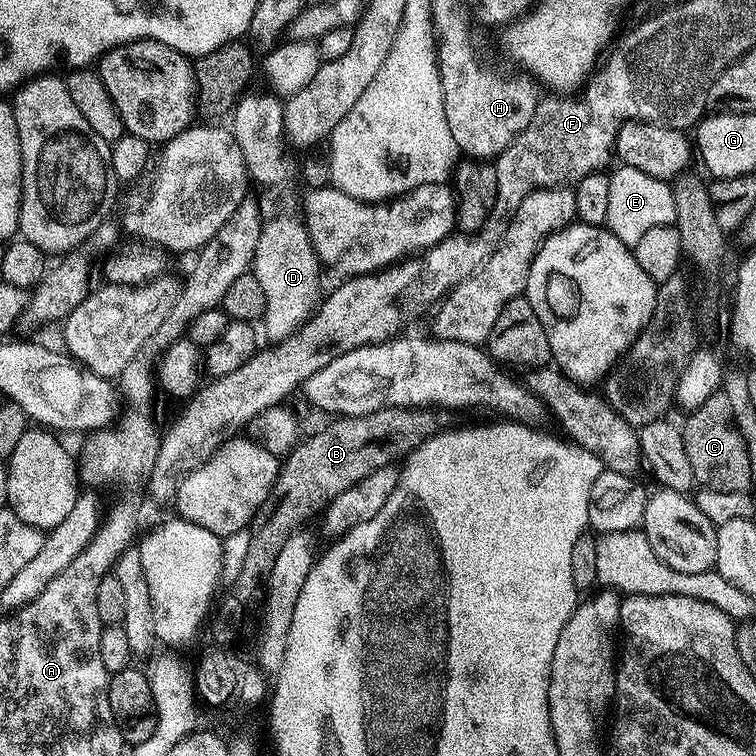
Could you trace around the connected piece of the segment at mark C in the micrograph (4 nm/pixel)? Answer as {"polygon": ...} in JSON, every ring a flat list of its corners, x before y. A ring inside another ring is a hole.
{"polygon":[[722,394,711,396,702,402,702,406,687,413,686,419,688,421,682,424,684,445,696,484,710,490,749,491,753,487,751,484,754,484,754,477,750,474,750,458,742,434,736,429,727,398]]}

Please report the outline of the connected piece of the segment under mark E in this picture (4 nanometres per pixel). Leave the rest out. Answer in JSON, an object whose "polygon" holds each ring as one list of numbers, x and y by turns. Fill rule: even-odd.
{"polygon":[[623,166,617,167,616,173,608,176,610,199,604,224,609,232,614,233,628,248,633,248,653,226,676,223,676,203,672,193,672,184,659,180,642,170]]}

